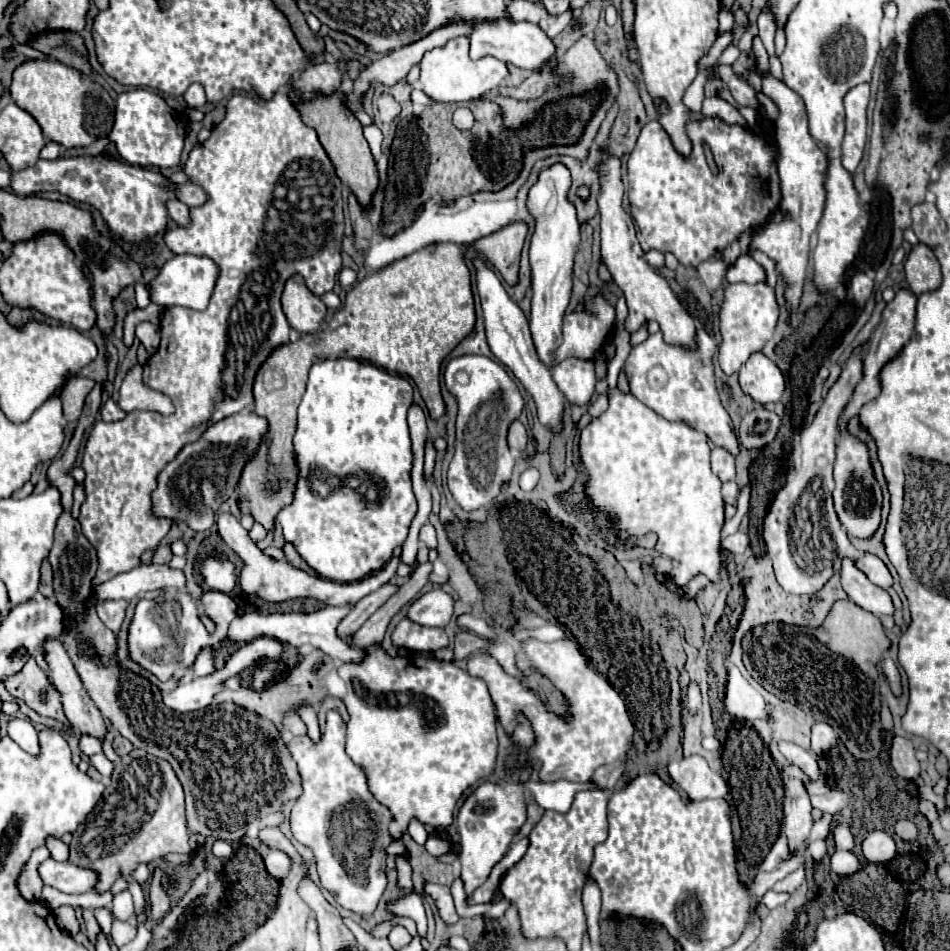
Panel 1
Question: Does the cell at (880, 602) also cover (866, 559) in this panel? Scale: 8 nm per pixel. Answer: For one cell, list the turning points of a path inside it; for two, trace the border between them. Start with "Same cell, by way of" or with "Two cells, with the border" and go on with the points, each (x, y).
Two cells, with the border (854, 561), (854, 565), (861, 572), (864, 572), (865, 576), (875, 586), (879, 586), (879, 588), (887, 591)

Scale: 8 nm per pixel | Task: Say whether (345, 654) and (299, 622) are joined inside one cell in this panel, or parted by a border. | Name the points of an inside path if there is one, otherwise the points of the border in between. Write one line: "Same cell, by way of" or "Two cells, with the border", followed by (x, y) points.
Same cell, by way of (331, 641)

